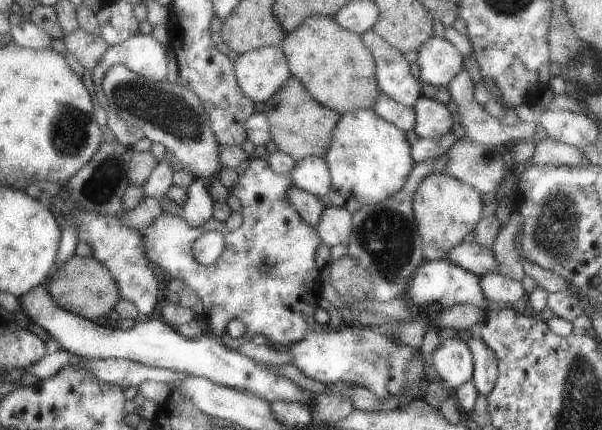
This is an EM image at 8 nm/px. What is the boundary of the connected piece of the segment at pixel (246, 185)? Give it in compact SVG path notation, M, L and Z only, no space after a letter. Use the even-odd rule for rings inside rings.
M251 156L243 175L239 175L236 185L230 187L231 195L238 197L242 205L243 222L236 230L229 230L224 222L210 218L200 227L190 227L182 216L162 212L142 232L144 251L148 259L170 275L170 279L180 279L195 291L200 301L203 301L205 317L212 333L220 334L220 342L229 348L240 347L246 341L264 342L274 351L287 348L292 343L302 341L310 331L328 331L327 324L318 324L314 320L314 311L320 307L321 287L320 270L314 260L316 249L323 241L310 223L306 223L301 215L288 201L288 191L295 185L290 176L277 174L266 160ZM208 231L220 231L224 236L224 250L218 259L209 265L202 265L194 258L192 244L197 237ZM238 319L245 325L245 333L238 338L232 338L226 332L227 322Z

